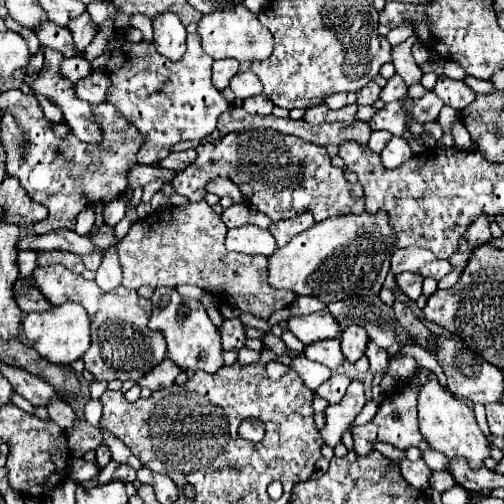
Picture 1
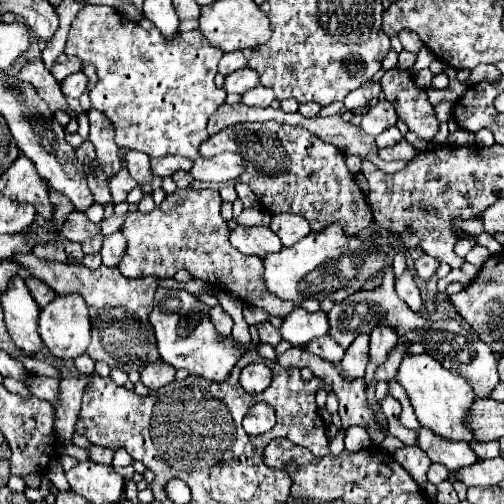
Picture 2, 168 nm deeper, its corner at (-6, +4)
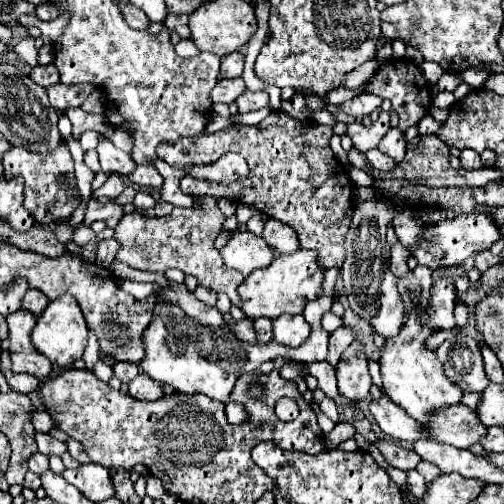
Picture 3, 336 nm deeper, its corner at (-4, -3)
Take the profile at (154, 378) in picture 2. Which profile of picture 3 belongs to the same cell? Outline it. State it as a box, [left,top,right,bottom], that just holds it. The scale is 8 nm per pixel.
[129,373,163,401]

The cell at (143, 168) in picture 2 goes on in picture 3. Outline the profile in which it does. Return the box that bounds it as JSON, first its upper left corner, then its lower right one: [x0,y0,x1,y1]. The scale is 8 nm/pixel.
[97,139,137,177]

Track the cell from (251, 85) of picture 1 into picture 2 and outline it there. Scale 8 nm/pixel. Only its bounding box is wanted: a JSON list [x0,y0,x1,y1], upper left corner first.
[223,68,259,94]

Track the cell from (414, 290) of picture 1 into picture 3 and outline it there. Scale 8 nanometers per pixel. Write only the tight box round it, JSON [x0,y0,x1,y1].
[413,213,501,271]

